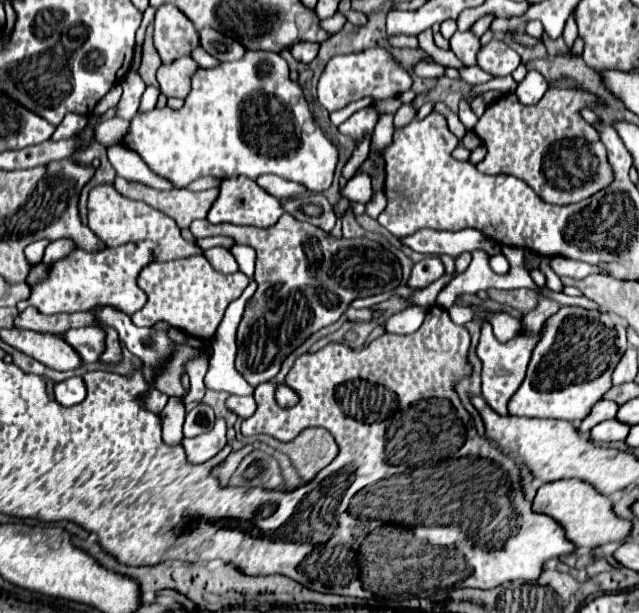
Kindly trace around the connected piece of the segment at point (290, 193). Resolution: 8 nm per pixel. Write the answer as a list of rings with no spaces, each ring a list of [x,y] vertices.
[[[261,175],[261,177],[257,177],[257,183],[259,183],[261,187],[265,187],[265,191],[269,191],[271,195],[275,195],[277,199],[295,197],[295,195],[299,195],[299,193],[305,191],[305,187],[301,187],[299,183],[281,179],[281,177],[277,177],[277,175]]]

